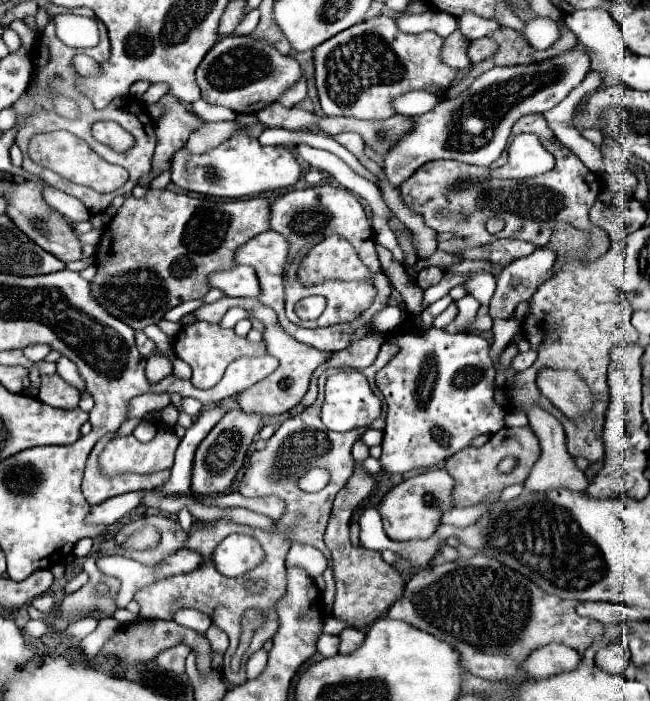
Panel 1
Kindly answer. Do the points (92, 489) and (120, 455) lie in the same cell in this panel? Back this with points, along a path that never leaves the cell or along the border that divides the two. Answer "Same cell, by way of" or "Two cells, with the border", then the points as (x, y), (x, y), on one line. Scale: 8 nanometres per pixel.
Two cells, with the border (114, 439), (105, 446), (98, 459), (98, 463), (106, 475), (117, 475), (127, 472), (154, 474), (163, 470), (170, 470)

